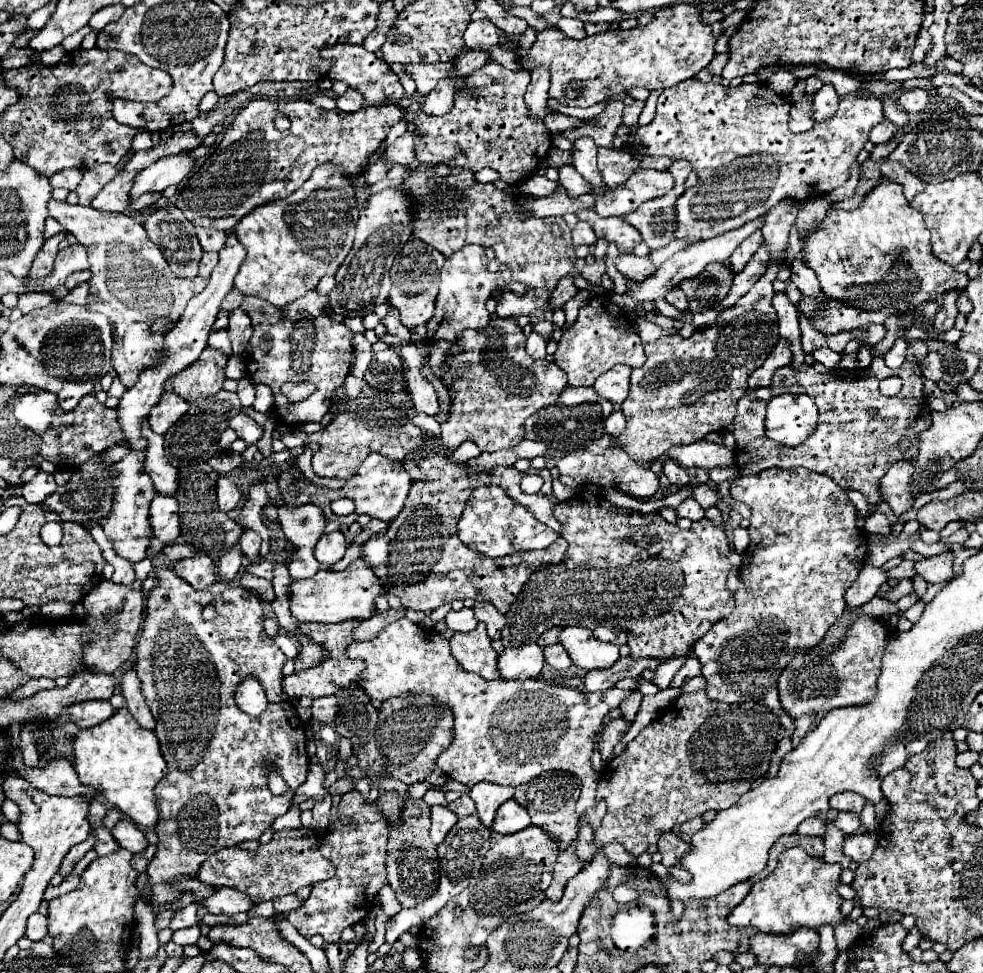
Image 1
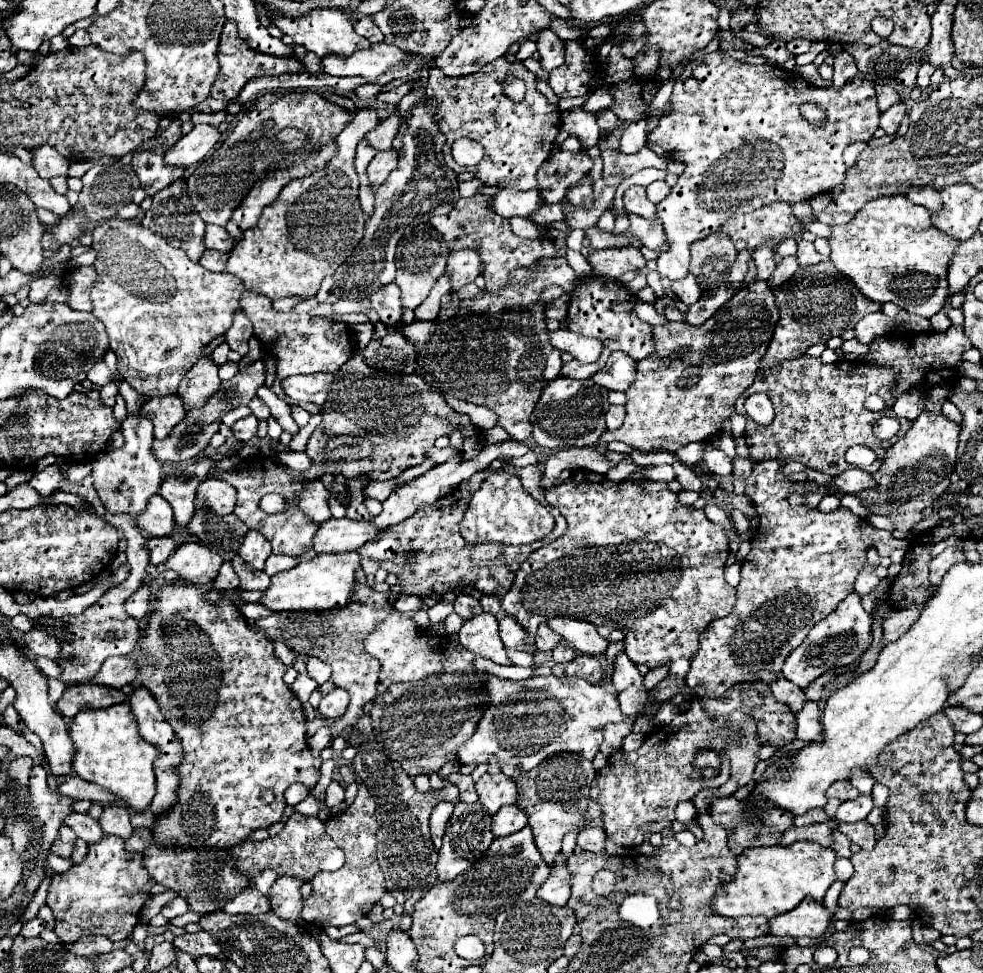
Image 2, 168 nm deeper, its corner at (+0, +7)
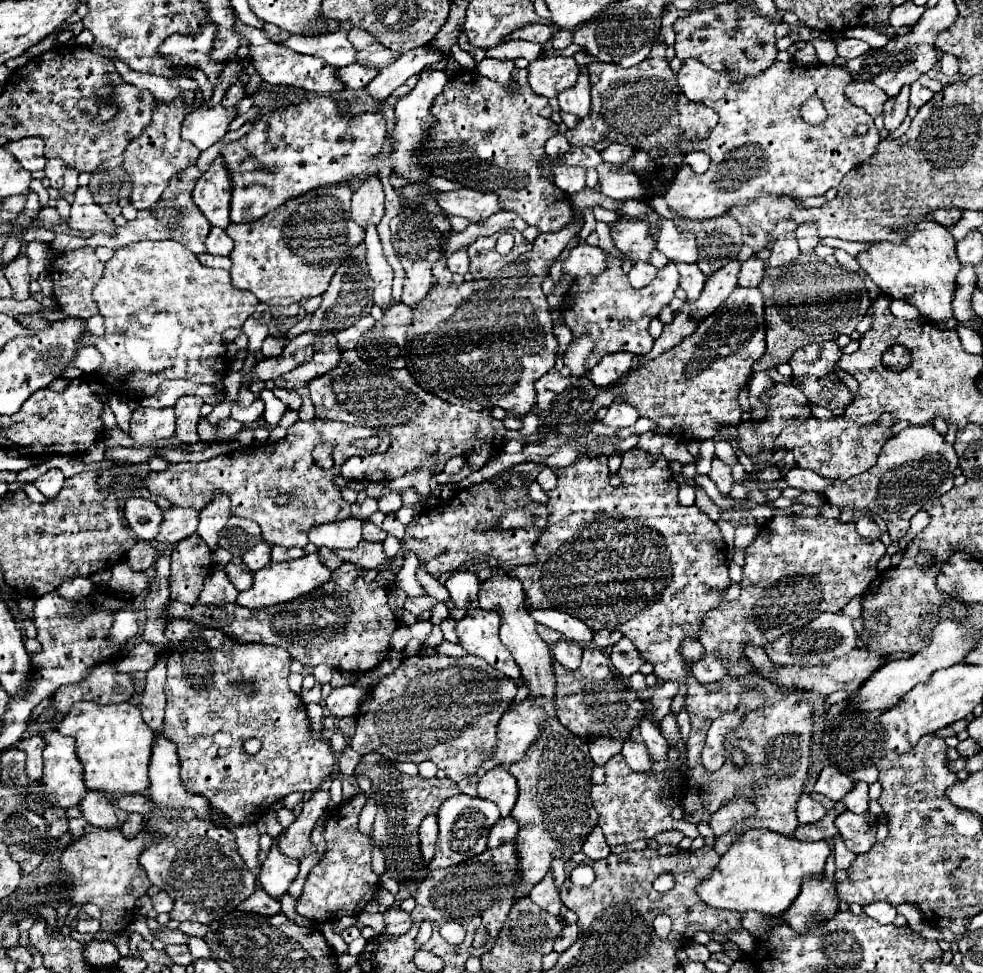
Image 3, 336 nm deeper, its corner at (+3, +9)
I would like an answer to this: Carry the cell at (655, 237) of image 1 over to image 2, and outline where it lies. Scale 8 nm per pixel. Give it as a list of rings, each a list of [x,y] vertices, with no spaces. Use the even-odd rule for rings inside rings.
[[[631,186],[625,195],[623,195],[623,203],[625,203],[625,209],[629,213],[635,213],[635,215],[641,215],[645,219],[655,219],[655,205],[645,197],[645,187]]]

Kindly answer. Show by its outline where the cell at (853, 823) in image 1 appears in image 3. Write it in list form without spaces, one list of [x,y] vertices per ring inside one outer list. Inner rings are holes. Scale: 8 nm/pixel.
[[[856,783],[854,789],[842,799],[842,803],[852,813],[868,811],[868,783]]]

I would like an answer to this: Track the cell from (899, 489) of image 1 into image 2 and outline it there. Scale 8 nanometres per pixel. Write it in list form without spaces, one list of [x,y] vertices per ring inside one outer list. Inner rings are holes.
[[[847,469],[843,471],[841,475],[833,477],[833,481],[829,483],[829,489],[837,495],[843,495],[843,493],[857,493],[865,487],[875,487],[876,481],[869,479],[869,473],[863,471],[863,469]],[[869,481],[869,483],[867,483]]]

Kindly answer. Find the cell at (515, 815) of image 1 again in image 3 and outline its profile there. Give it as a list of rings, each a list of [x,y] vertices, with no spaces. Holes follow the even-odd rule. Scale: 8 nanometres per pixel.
[[[512,817],[498,819],[496,825],[488,833],[488,847],[498,847],[506,841],[512,841],[516,837],[516,833],[518,833],[518,823]]]

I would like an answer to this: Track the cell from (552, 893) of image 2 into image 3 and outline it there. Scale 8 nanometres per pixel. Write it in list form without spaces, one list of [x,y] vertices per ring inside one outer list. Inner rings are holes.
[[[548,871],[546,877],[534,885],[534,889],[528,895],[534,903],[538,903],[544,911],[552,913],[552,915],[560,915],[562,909],[562,899],[560,899],[560,891],[554,885],[554,873]]]

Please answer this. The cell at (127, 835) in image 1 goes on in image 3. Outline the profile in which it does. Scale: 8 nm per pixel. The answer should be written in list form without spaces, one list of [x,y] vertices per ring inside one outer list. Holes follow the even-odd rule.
[[[88,791],[86,797],[80,801],[80,809],[90,825],[96,825],[102,829],[120,827],[116,813],[114,813],[114,807],[102,791]]]

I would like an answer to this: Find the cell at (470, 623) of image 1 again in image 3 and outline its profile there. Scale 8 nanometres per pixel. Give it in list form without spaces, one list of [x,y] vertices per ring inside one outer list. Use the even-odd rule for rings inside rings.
[[[469,570],[456,571],[444,585],[450,591],[450,599],[456,607],[467,610],[478,607],[479,581],[475,573]]]

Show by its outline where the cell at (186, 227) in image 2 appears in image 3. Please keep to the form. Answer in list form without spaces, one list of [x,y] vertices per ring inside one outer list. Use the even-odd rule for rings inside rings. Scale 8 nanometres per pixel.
[[[188,167],[180,173],[176,173],[172,177],[172,181],[168,183],[168,189],[162,193],[160,201],[156,205],[152,205],[152,209],[144,209],[144,211],[138,211],[138,217],[134,221],[128,221],[124,227],[120,227],[116,231],[116,235],[108,235],[108,233],[96,233],[88,239],[82,239],[82,237],[76,237],[76,235],[70,235],[70,233],[60,233],[54,241],[52,241],[52,249],[56,251],[74,251],[74,249],[80,249],[80,247],[98,247],[98,245],[106,245],[106,247],[124,247],[128,243],[134,243],[134,241],[144,241],[144,239],[150,239],[150,241],[162,241],[162,239],[172,239],[172,241],[178,241],[182,243],[184,247],[188,247],[194,255],[200,255],[206,251],[206,245],[204,245],[204,239],[208,237],[210,233],[210,223],[208,219],[196,209],[194,201],[192,201],[192,185],[196,183],[196,179],[200,177],[200,169],[198,167]]]

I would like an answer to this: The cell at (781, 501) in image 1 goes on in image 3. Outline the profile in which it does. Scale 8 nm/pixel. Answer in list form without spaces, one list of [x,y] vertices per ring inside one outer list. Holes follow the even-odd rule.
[[[776,509],[774,517],[760,527],[758,537],[744,549],[744,567],[742,567],[742,593],[734,601],[724,601],[716,611],[704,615],[704,625],[700,631],[700,643],[704,647],[704,659],[696,661],[690,669],[690,675],[698,679],[698,683],[716,683],[720,681],[730,665],[736,665],[744,659],[744,647],[750,643],[754,647],[766,649],[766,643],[778,641],[784,633],[792,629],[808,625],[820,613],[830,611],[838,613],[852,597],[862,595],[866,587],[876,579],[878,559],[886,553],[886,547],[880,539],[862,545],[862,537],[858,535],[854,521],[842,523],[840,519],[824,519],[824,517],[802,517],[790,513],[788,509]]]

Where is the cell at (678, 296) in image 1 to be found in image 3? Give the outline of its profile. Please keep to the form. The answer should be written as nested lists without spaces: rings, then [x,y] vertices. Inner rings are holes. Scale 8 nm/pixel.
[[[676,263],[676,267],[680,271],[680,289],[686,291],[688,301],[696,301],[706,281],[704,273],[694,263]]]

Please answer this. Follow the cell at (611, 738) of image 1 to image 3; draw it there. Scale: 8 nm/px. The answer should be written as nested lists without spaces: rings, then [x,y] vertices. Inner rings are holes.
[[[596,737],[590,741],[590,757],[596,765],[604,765],[612,755],[620,753],[622,749],[622,739],[612,739],[612,737]]]

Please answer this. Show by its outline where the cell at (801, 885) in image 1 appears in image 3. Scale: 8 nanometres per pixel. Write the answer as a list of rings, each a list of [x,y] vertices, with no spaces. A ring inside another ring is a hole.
[[[746,829],[738,841],[720,857],[708,881],[700,883],[700,899],[714,909],[758,911],[764,915],[782,915],[800,893],[804,877],[822,879],[824,863],[830,855],[826,841],[804,843],[768,829]]]

